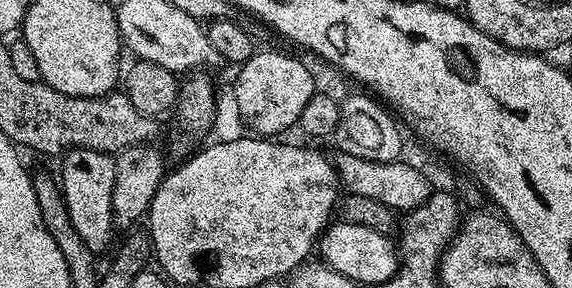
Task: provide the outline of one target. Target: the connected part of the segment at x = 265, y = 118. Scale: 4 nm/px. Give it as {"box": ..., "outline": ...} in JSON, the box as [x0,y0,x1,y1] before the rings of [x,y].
{"box":[233,51,319,138],"outline":[[[254,51],[252,58],[247,63],[236,69],[237,81],[233,84],[233,100],[237,103],[237,112],[254,128],[252,131],[261,138],[277,138],[280,132],[285,132],[289,127],[296,125],[303,114],[303,106],[311,102],[313,93],[318,91],[319,84],[313,81],[313,72],[301,60],[288,56],[285,52]]]}

